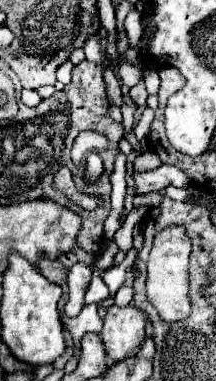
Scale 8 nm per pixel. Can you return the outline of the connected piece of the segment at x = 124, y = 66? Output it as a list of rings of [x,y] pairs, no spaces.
[[[122,62],[118,69],[119,76],[121,78],[122,84],[133,87],[142,78],[142,70],[136,66],[131,65],[128,62]]]

